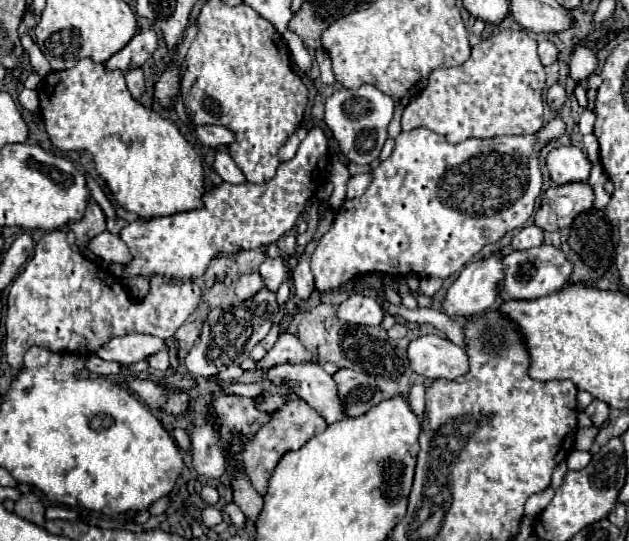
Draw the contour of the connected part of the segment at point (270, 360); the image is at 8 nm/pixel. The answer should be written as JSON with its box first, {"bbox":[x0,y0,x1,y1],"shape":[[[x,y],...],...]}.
{"bbox":[256,333,320,371],"shape":[[[284,333],[284,335],[278,337],[276,345],[266,353],[266,357],[256,363],[256,369],[266,371],[266,369],[272,369],[272,367],[282,365],[282,363],[294,363],[294,365],[298,365],[298,363],[308,363],[308,361],[320,363],[318,353],[308,351],[294,335]]]}

